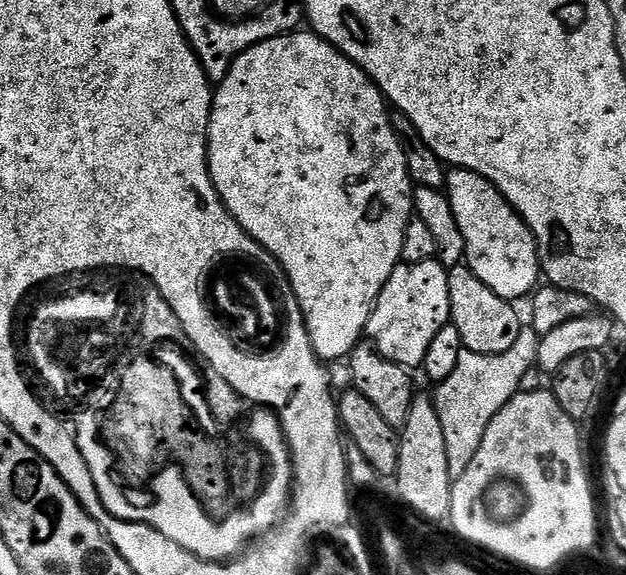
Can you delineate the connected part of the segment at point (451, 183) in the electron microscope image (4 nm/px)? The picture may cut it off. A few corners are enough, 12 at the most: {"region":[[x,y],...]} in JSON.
{"region":[[448,169],[464,263],[517,302],[542,279],[535,238],[490,180]]}

